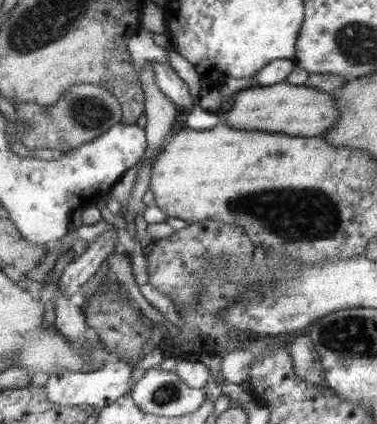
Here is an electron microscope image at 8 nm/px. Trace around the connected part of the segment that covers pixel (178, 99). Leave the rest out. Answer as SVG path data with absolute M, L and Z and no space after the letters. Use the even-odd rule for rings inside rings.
M154 63L151 69L153 81L165 98L171 100L175 106L193 107L195 100L191 100L185 82L177 77L176 72L168 64Z

